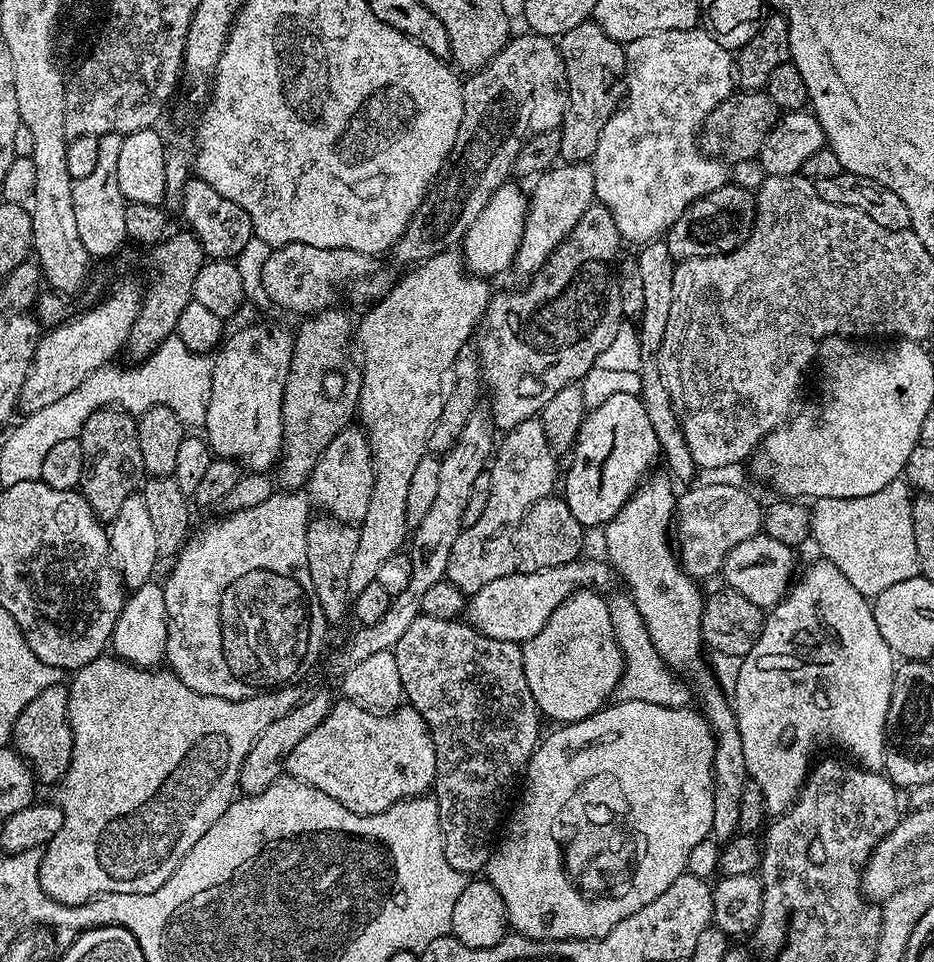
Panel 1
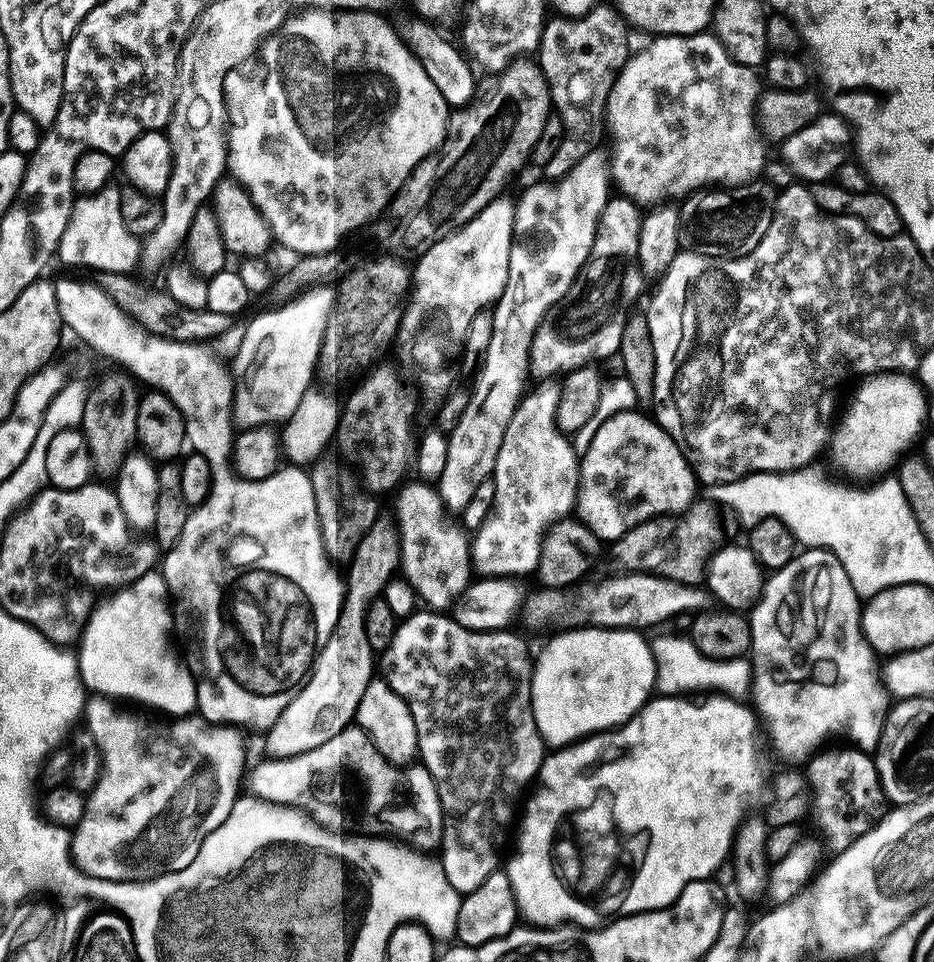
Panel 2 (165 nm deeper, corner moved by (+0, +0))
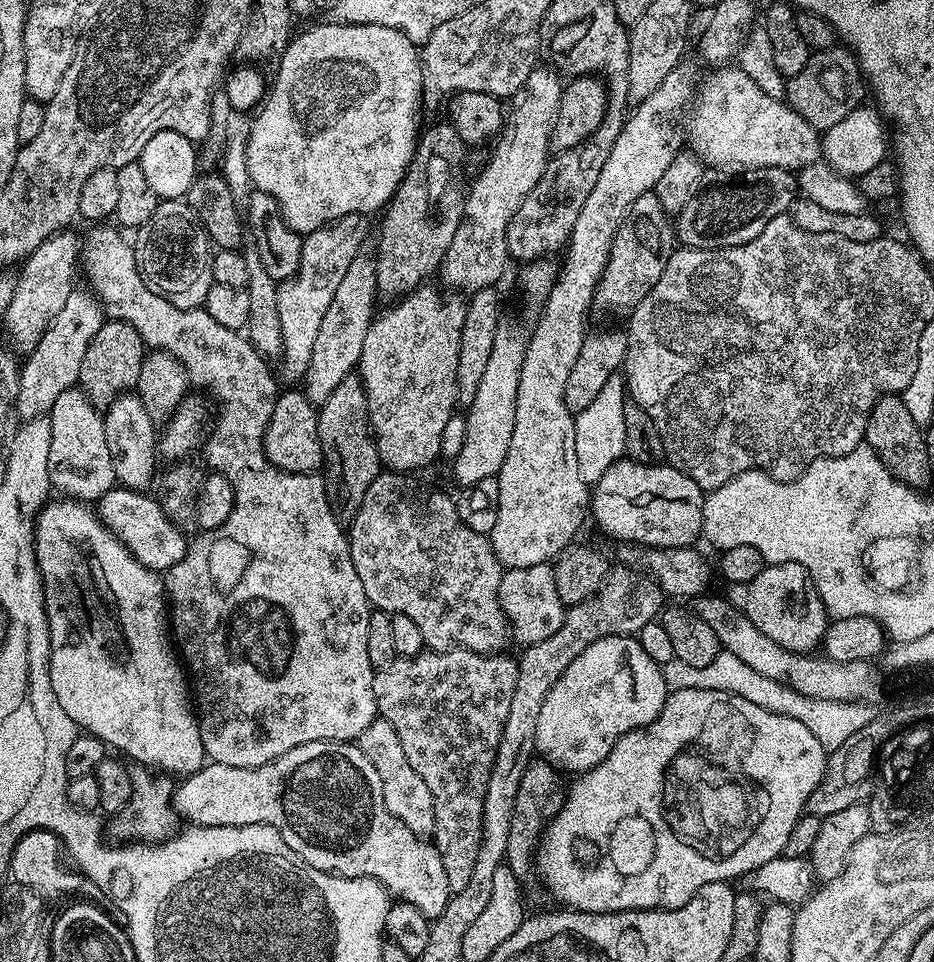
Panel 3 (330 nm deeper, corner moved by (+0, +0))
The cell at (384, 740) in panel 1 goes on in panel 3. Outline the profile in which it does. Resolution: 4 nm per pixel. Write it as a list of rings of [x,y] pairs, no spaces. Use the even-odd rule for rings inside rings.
[[[343,740],[306,742],[302,746],[294,746],[294,750],[282,754],[282,758],[274,758],[274,762],[266,762],[266,766],[258,766],[257,768],[235,768],[234,766],[222,766],[211,762],[205,763],[203,768],[199,768],[194,774],[183,777],[175,785],[172,793],[172,808],[181,821],[188,820],[184,822],[198,828],[246,826],[247,824],[274,826],[274,830],[278,830],[278,834],[282,834],[286,846],[290,846],[290,850],[299,854],[307,864],[314,866],[314,870],[332,872],[335,876],[374,878],[396,900],[405,900],[410,902],[410,906],[418,906],[418,910],[422,910],[422,914],[430,922],[437,920],[442,915],[448,905],[448,899],[452,897],[453,890],[446,882],[446,866],[442,866],[442,858],[438,854],[435,843],[414,835],[401,820],[396,818],[394,814],[390,814],[390,810],[386,810],[386,802],[382,798],[382,782],[378,778],[378,774],[374,774],[374,766],[370,766],[370,758],[366,758],[366,754],[362,754],[359,743],[356,742]]]

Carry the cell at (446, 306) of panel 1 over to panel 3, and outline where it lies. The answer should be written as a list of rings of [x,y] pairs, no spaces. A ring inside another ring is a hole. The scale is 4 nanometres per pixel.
[[[538,66],[510,97],[504,127],[494,140],[496,149],[493,150],[488,165],[481,170],[480,177],[473,184],[471,181],[467,189],[464,217],[440,266],[439,275],[444,276],[449,289],[471,294],[499,285],[504,267],[510,264],[506,242],[510,218],[514,218],[526,194],[534,190],[550,159],[550,130],[558,114],[561,87],[561,77],[551,67]]]

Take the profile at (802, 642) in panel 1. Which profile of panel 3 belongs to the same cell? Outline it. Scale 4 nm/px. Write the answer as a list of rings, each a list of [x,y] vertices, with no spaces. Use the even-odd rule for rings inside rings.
[[[769,564],[759,574],[747,584],[742,603],[742,611],[766,634],[766,638],[774,638],[778,646],[786,646],[786,650],[791,652],[807,652],[821,647],[824,632],[830,623],[828,612],[824,609],[822,598],[818,590],[812,585],[812,575],[800,564]]]

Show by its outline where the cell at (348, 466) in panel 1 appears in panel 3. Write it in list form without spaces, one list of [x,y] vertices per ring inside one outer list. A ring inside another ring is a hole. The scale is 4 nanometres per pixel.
[[[432,286],[415,288],[395,301],[393,308],[382,311],[373,319],[363,340],[358,375],[364,382],[368,403],[368,422],[376,438],[380,463],[385,469],[405,474],[415,473],[441,455],[442,434],[456,408],[458,393],[458,362],[462,342],[462,322],[466,322],[468,305],[463,295],[445,291],[445,296]]]

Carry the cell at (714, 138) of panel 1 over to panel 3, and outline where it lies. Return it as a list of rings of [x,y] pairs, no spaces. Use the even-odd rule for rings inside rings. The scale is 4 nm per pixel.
[[[847,46],[813,52],[806,70],[786,80],[786,103],[817,130],[835,126],[850,110],[861,107],[865,103],[864,92],[866,96],[864,73],[860,71],[856,53]]]

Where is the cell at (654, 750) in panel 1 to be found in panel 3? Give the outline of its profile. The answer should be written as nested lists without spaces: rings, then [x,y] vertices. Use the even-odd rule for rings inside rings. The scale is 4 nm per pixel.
[[[678,690],[669,692],[662,706],[660,716],[654,718],[644,728],[635,728],[626,734],[588,772],[579,773],[576,780],[567,789],[564,808],[557,816],[552,817],[544,835],[540,838],[540,846],[536,849],[534,868],[544,879],[544,884],[561,900],[561,905],[578,912],[637,912],[643,908],[681,908],[702,886],[710,882],[732,882],[743,878],[748,872],[755,872],[758,866],[770,862],[781,855],[786,846],[786,838],[790,838],[790,830],[794,830],[794,822],[808,807],[810,794],[814,794],[814,786],[822,782],[822,774],[828,765],[828,753],[822,742],[802,726],[794,718],[786,718],[782,714],[774,714],[770,710],[762,710],[762,706],[754,706],[754,702],[746,702],[746,698],[738,698],[732,692],[722,690]]]

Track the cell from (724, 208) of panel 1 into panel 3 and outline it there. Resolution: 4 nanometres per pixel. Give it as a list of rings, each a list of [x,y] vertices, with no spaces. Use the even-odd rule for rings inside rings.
[[[746,168],[743,170],[708,170],[698,194],[686,202],[674,220],[674,231],[685,248],[729,248],[750,242],[766,230],[766,222],[785,215],[798,196],[798,180],[787,168]]]

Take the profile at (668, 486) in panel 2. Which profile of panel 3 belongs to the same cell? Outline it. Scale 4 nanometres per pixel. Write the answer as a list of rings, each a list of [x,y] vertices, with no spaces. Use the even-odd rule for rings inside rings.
[[[629,458],[615,460],[590,492],[590,516],[608,536],[628,546],[686,548],[701,539],[706,492],[667,462],[640,464]]]

